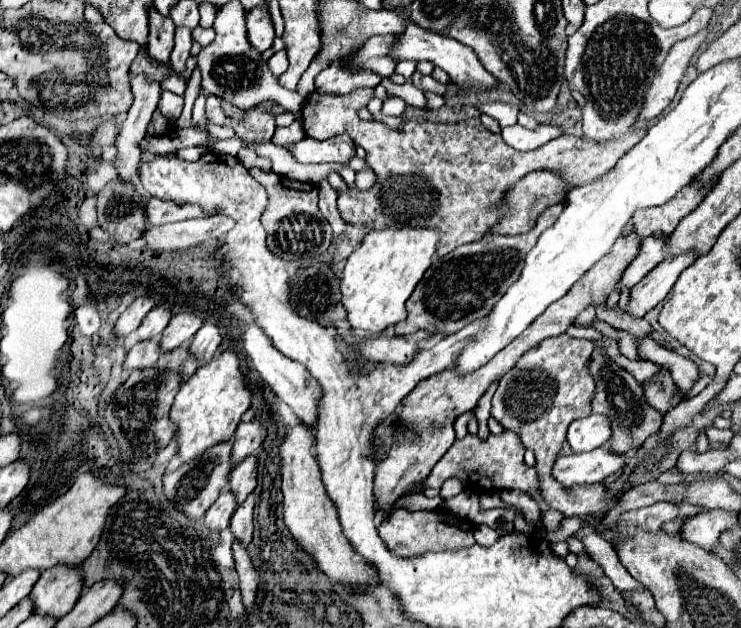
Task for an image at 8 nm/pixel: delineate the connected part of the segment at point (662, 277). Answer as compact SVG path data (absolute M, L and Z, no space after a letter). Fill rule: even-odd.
M682 252L676 258L662 260L652 272L648 272L648 276L644 276L644 280L640 280L640 284L636 284L636 288L632 288L628 312L634 318L642 318L646 312L650 312L660 300L666 298L680 272L696 258L696 252Z

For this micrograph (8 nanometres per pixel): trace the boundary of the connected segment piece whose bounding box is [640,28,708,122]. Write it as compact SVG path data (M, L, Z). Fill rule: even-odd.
M708 28L700 30L698 34L694 34L690 38L684 38L672 46L664 64L658 68L658 72L652 80L652 86L648 90L648 96L644 100L644 110L640 114L642 122L656 118L674 100L680 80L690 64L690 58L698 52L698 48L706 40L706 36L708 36Z

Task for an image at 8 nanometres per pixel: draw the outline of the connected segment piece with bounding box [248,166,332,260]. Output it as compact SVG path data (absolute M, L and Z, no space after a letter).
M250 168L248 170L254 180L258 180L266 192L268 192L268 208L262 214L262 226L268 232L268 248L274 256L280 256L282 260L296 260L296 258L308 258L308 256L320 256L328 250L332 244L332 228L324 216L320 216L318 210L318 192L314 184L290 180L286 176L280 176L272 170L260 170Z

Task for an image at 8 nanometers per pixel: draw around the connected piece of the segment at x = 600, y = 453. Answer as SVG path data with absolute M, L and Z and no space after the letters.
M600 446L584 454L560 456L554 462L552 474L566 488L572 484L602 482L624 468L624 458L626 456L616 456L616 452L608 450L608 446Z

